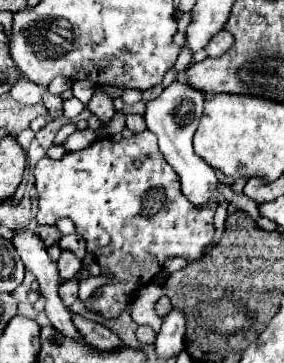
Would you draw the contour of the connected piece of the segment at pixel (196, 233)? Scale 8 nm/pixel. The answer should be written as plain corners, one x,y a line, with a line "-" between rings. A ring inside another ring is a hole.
150,131
126,137
118,143
110,139
100,139
76,153
64,153
60,161
48,157
40,159
34,167
36,177
36,199
38,199
38,225
54,225
58,219
68,217
76,225
76,233
84,237
86,251
100,265
102,275
110,277
108,285
98,287
92,297
84,303
90,313
98,313
104,319
116,319
124,313
128,303
134,299
136,291
150,283
168,257
186,257
188,261
198,261
204,247
214,237
214,211
216,205
196,209
180,191
180,181
176,171
164,161
158,151
156,137

